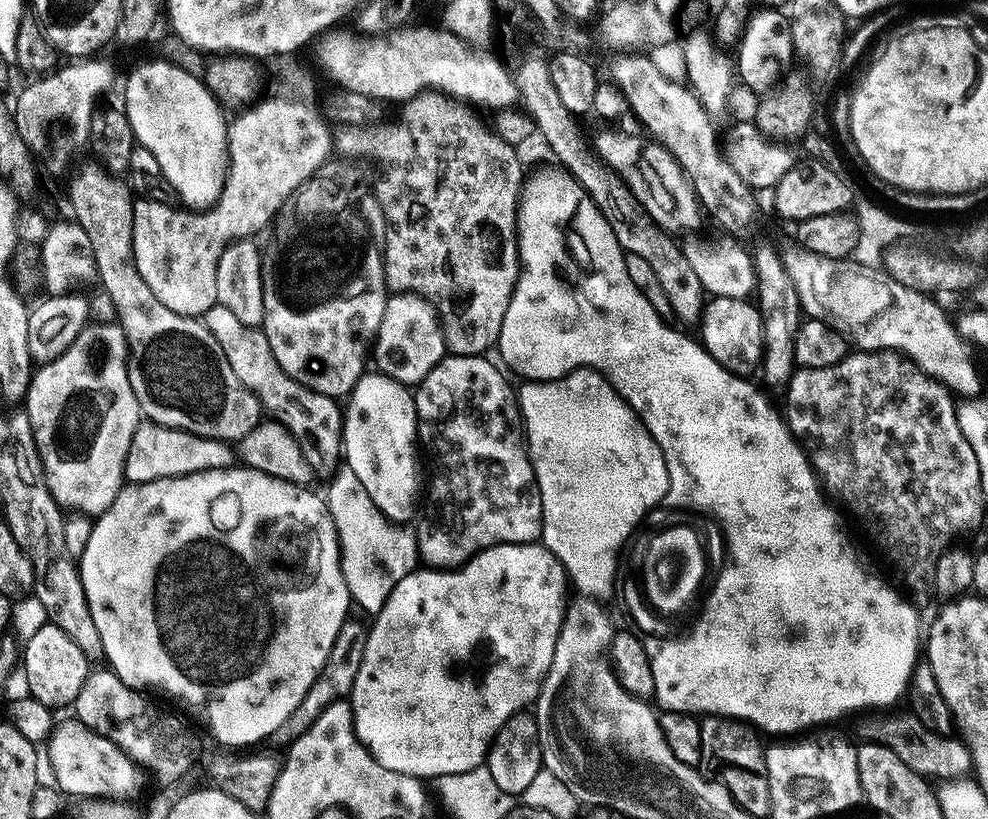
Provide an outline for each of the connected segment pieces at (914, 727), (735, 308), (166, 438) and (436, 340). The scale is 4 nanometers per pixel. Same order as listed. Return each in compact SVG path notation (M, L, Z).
M892 714L877 715L880 717L876 722L865 726L863 737L865 741L885 744L890 750L894 750L894 754L898 754L898 758L902 758L902 762L906 762L906 766L910 766L910 770L925 778L933 778L932 776L964 778L972 772L972 755L962 740L933 730L915 715L888 715Z
M712 296L705 303L704 315L698 325L704 349L726 370L747 377L761 367L764 359L764 323L760 309L751 299Z
M145 419L134 430L134 438L130 442L130 450L126 454L126 462L124 463L124 479L128 484L145 484L195 472L208 472L211 468L231 468L237 463L238 456L235 451L230 452L226 448L229 447L223 446L221 441L210 440L207 436L195 436L177 428L167 428L150 419Z
M415 292L389 295L384 302L382 326L378 326L374 341L375 367L399 384L419 386L426 374L430 374L430 370L434 370L434 366L438 366L445 355L444 329L440 326L440 318L432 304Z

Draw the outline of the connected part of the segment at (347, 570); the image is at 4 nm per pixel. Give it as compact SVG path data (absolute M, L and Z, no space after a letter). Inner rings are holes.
M337 467L330 483L326 503L340 539L340 565L351 603L369 614L378 613L386 606L390 590L417 567L416 533L403 523L385 518L382 510L370 502L370 494L366 494L362 482L358 482L354 470Z

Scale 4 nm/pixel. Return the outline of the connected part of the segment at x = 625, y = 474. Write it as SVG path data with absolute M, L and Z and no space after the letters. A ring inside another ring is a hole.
M578 368L575 372L568 373L560 380L545 380L543 382L524 382L518 388L518 403L520 406L520 419L522 421L522 436L526 441L528 459L532 462L532 469L536 475L536 481L540 487L540 497L542 498L542 518L544 519L544 530L542 533L542 543L549 548L558 558L558 562L564 571L568 573L569 581L576 584L581 593L587 596L594 596L597 600L607 601L607 596L617 591L618 588L618 563L617 556L624 536L628 536L628 528L636 524L636 516L664 492L664 460L660 460L660 452L652 448L652 440L644 436L644 428L636 411L626 403L621 396L612 389L612 384L604 379L599 372L593 372L590 368Z

